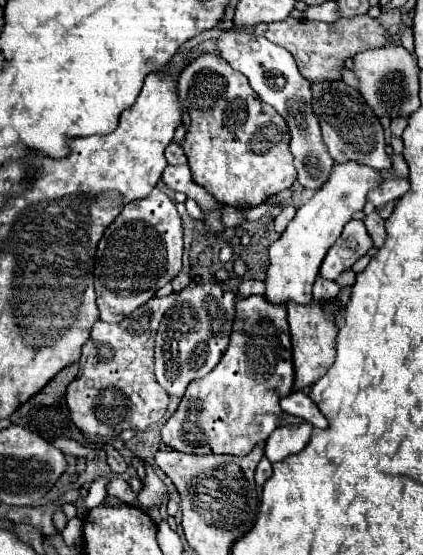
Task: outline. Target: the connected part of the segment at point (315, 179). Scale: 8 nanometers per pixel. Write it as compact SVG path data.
M221 17L217 21L217 29L219 29L219 39L217 39L217 49L219 55L239 73L243 73L253 91L271 107L275 107L275 111L281 113L281 117L287 121L289 131L291 131L291 153L295 157L295 167L299 171L299 183L305 189L319 189L319 185L323 185L323 181L327 181L327 173L331 171L333 159L329 157L329 153L323 149L323 141L321 141L321 131L319 131L319 121L313 115L311 109L311 89L309 89L309 81L299 73L293 55L267 41L267 37L257 37L251 31L245 29L237 29L237 27L223 27L225 25L225 17Z

